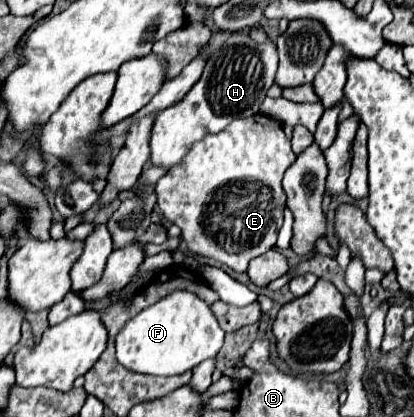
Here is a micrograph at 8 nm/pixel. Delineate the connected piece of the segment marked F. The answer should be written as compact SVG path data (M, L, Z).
M172 291L122 327L116 337L116 357L134 373L180 375L194 369L202 359L214 357L222 341L224 331L210 305L190 291Z

